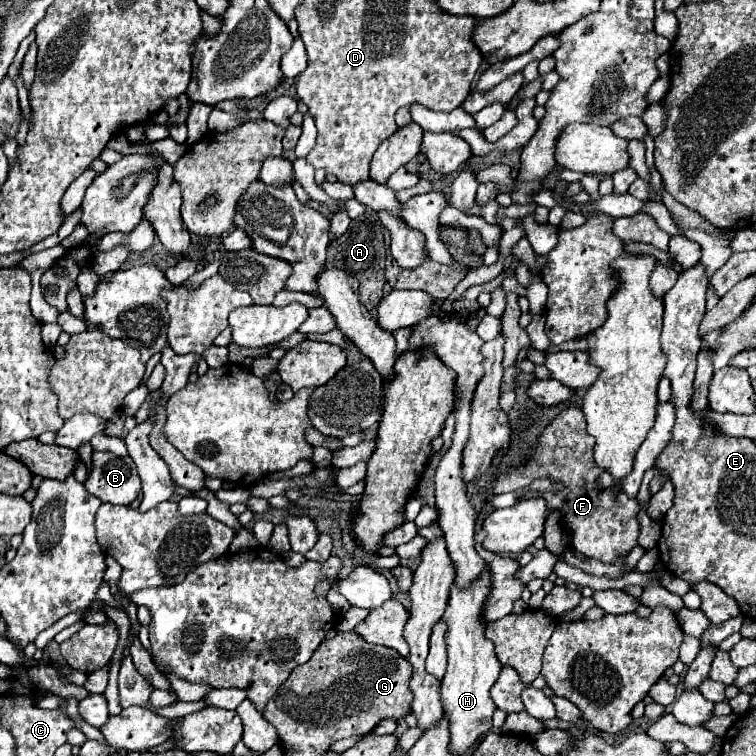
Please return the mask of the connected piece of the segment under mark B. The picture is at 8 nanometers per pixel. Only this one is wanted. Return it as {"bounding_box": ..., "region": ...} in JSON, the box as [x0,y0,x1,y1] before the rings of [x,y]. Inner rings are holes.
{"bounding_box":[84,452,140,504],"region":[[[92,452],[92,470],[84,482],[86,490],[110,504],[132,504],[140,492],[140,476],[130,456]]]}

